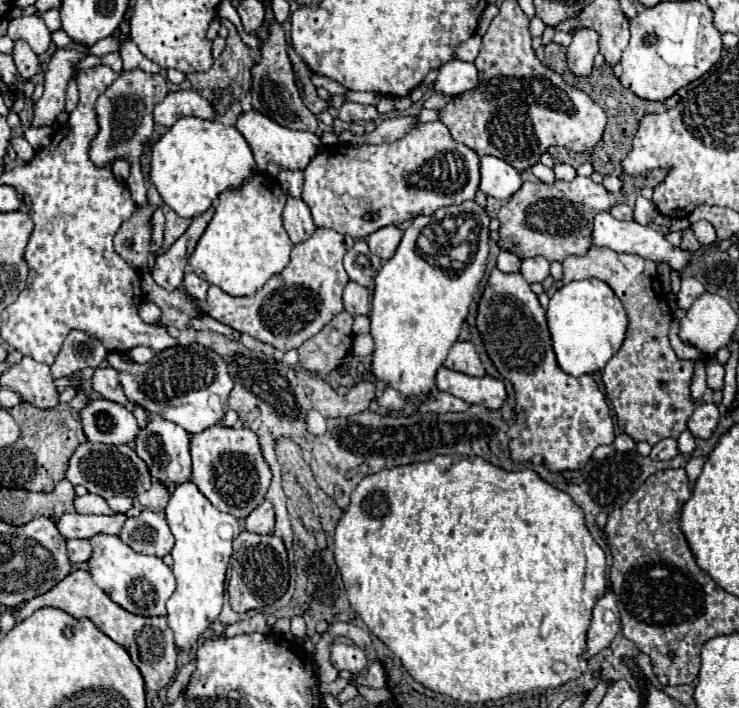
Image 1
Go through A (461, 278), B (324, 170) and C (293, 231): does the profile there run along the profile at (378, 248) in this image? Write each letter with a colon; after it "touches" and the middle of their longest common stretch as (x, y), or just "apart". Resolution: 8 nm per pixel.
A: touches (397, 247)
B: touches (383, 227)
C: apart

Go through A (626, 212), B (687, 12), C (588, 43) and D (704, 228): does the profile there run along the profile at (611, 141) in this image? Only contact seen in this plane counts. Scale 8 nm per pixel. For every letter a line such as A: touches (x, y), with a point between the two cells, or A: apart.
A: apart
B: touches (642, 97)
C: touches (571, 71)
D: apart

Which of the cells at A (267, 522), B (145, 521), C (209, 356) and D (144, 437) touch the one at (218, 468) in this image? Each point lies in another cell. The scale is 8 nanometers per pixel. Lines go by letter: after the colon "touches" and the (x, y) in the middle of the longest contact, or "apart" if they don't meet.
A: touches (252, 509)
B: apart
C: touches (205, 428)
D: touches (190, 458)

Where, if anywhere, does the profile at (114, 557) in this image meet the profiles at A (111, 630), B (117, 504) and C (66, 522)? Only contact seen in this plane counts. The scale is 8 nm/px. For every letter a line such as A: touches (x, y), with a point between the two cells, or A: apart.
A: touches (118, 603)
B: apart
C: touches (103, 532)

